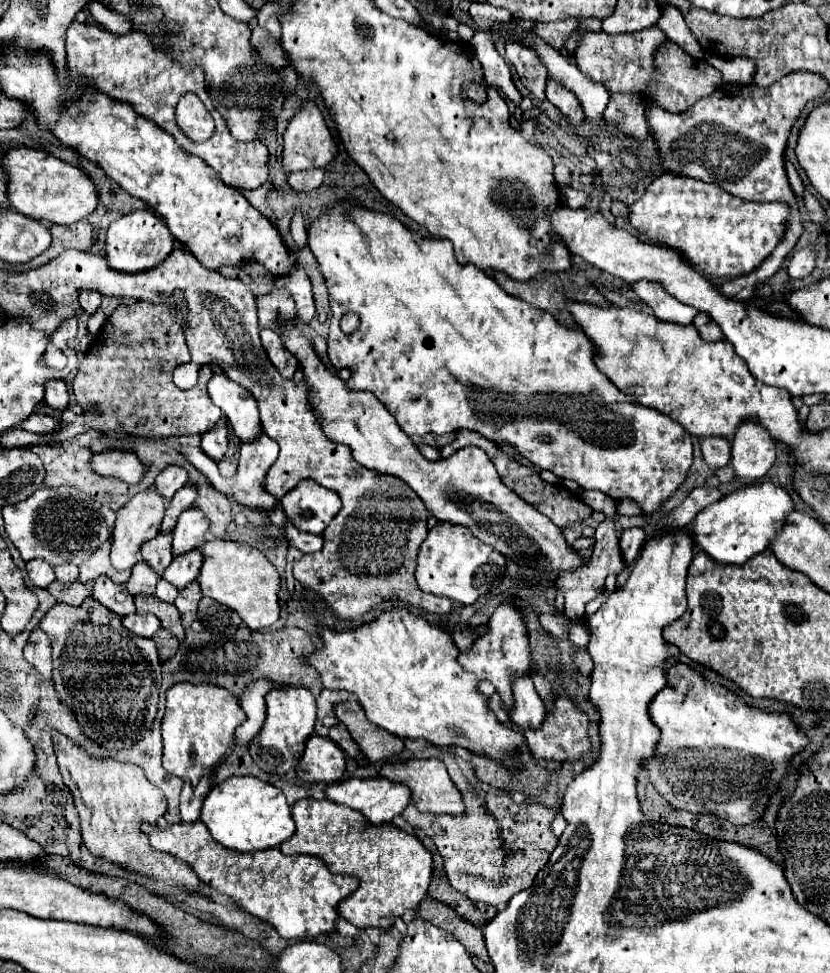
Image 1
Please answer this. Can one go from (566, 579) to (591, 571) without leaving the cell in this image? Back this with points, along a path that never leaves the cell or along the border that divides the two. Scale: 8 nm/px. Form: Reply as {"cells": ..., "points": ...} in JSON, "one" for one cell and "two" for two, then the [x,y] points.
{"cells":"one","points":[[575,575]]}

